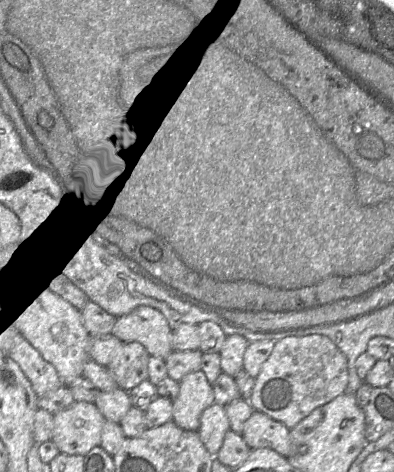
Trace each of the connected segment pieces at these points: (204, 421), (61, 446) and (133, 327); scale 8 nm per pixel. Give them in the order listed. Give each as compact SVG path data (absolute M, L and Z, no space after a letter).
M214 402L201 413L198 434L212 456L216 456L229 430L230 425L225 406Z
M74 402L68 408L54 415L54 428L51 441L60 453L85 456L94 447L100 446L101 434L106 418L94 403Z
M139 306L117 318L112 335L123 343L142 344L151 356L166 359L172 352L173 330L156 309Z

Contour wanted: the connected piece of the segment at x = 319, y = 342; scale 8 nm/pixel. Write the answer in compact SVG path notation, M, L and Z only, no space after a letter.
M289 336L276 341L274 349L257 375L248 400L254 411L259 411L292 429L314 409L346 392L348 364L343 352L326 336Z

